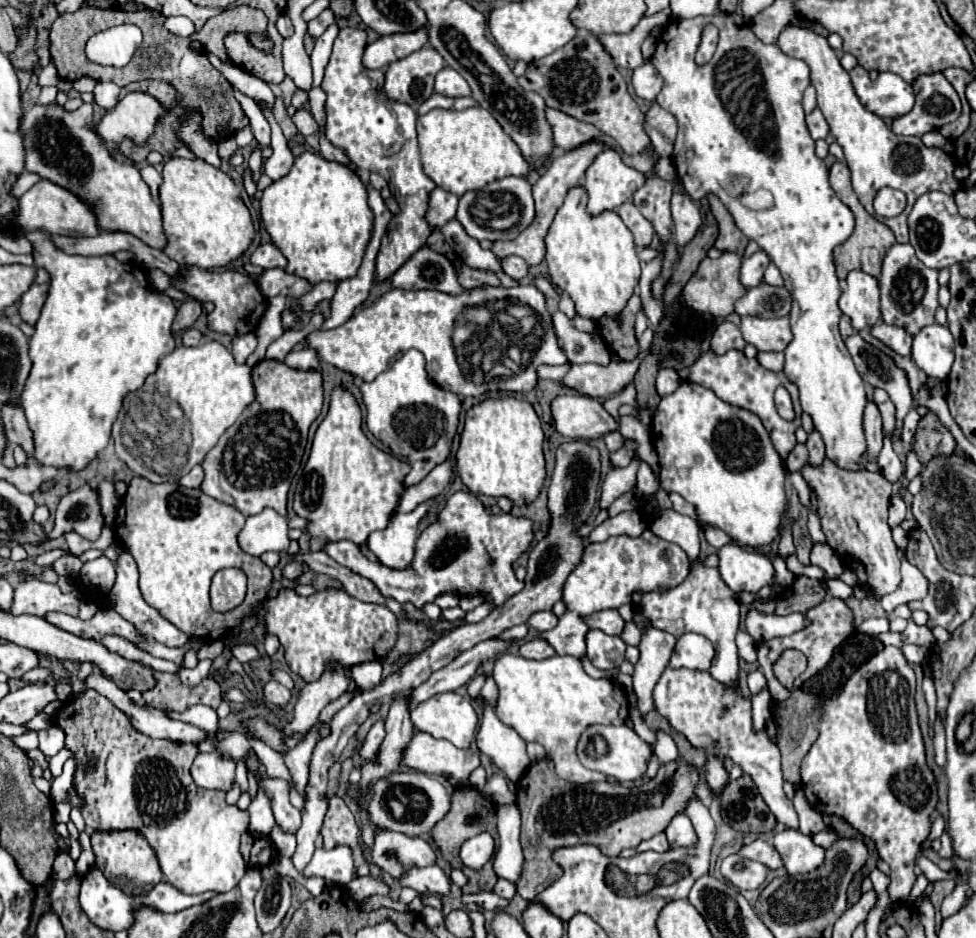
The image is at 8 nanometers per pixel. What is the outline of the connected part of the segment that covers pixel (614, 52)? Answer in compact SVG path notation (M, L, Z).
M666 8L666 10L660 10L658 14L644 16L640 20L640 24L632 32L628 32L628 34L602 34L602 36L598 36L598 40L602 42L606 52L614 58L616 66L634 70L634 68L644 64L644 58L640 54L642 40L648 36L648 32L656 24L664 24L666 20L670 20L670 16L672 16L670 8Z

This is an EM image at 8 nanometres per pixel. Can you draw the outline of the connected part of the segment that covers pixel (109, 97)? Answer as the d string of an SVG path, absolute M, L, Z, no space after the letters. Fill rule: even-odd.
M98 82L94 88L94 100L100 108L110 110L120 98L120 86L114 86L114 82Z

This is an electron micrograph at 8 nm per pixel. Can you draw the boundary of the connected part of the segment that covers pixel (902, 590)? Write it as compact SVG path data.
M902 570L902 582L898 590L886 594L886 598L882 598L880 602L886 612L892 612L900 604L924 598L926 592L928 592L928 580L920 570Z

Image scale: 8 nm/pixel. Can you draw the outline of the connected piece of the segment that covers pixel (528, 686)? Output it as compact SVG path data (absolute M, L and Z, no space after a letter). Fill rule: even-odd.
M502 654L492 672L498 684L498 718L514 728L526 742L538 742L556 764L560 778L586 784L606 780L604 774L584 768L576 756L580 734L590 724L622 724L628 718L626 694L610 678L590 678L582 662L574 656L552 656L546 660L528 660L514 654Z

